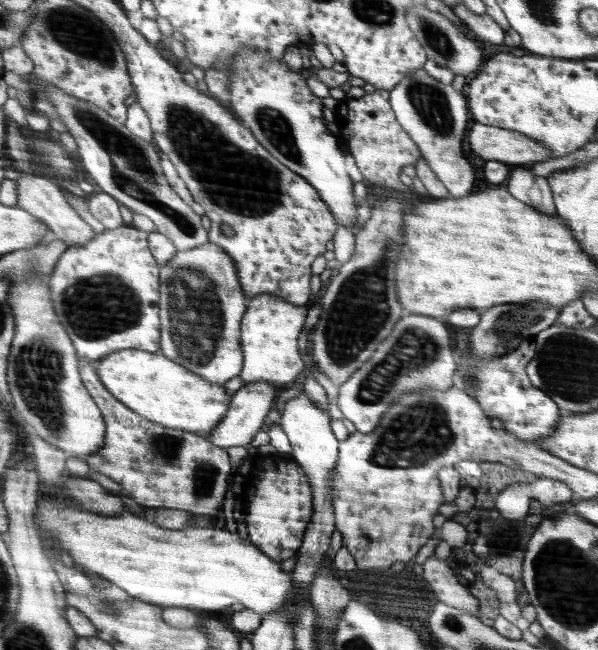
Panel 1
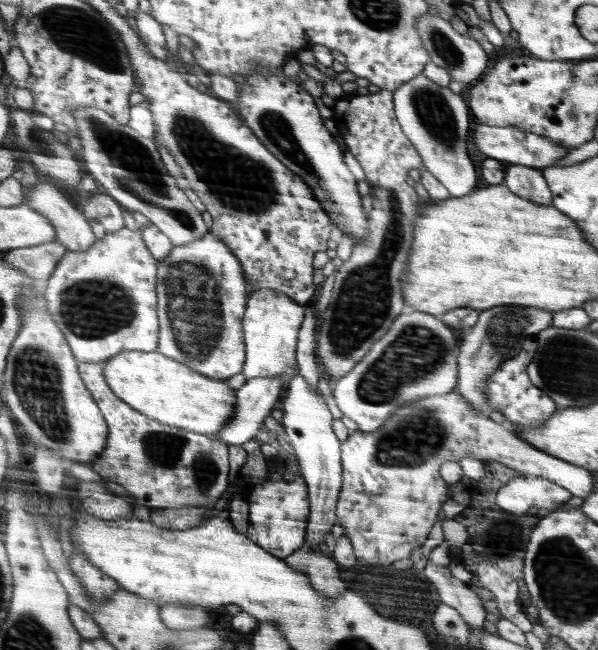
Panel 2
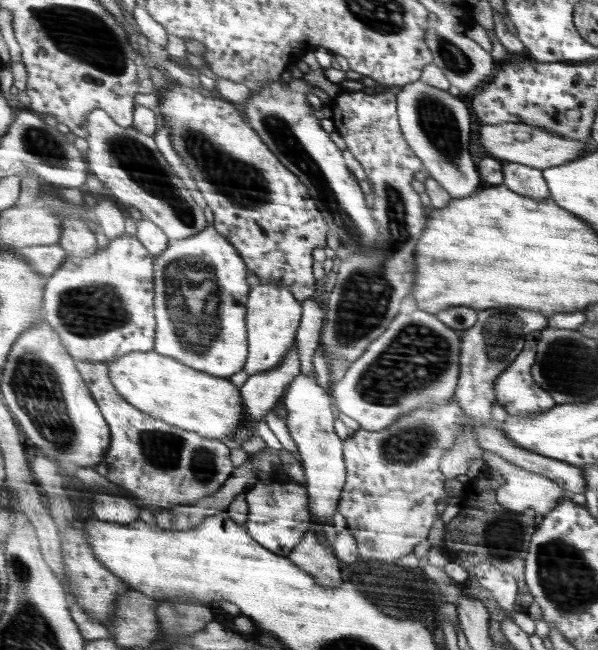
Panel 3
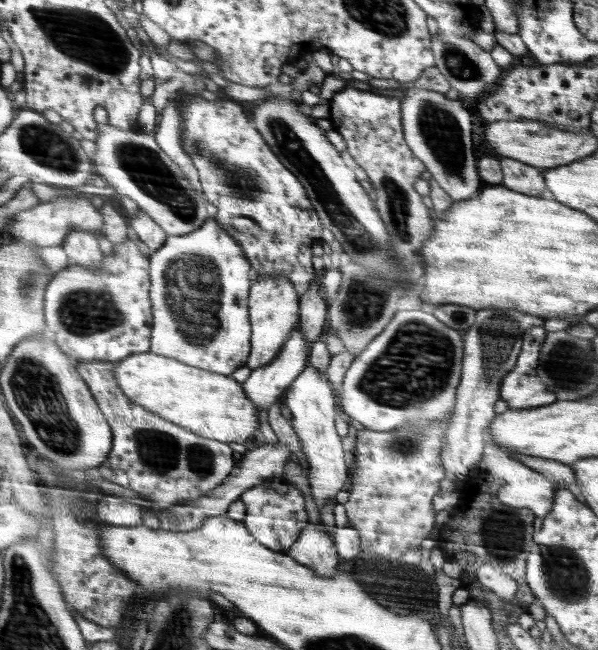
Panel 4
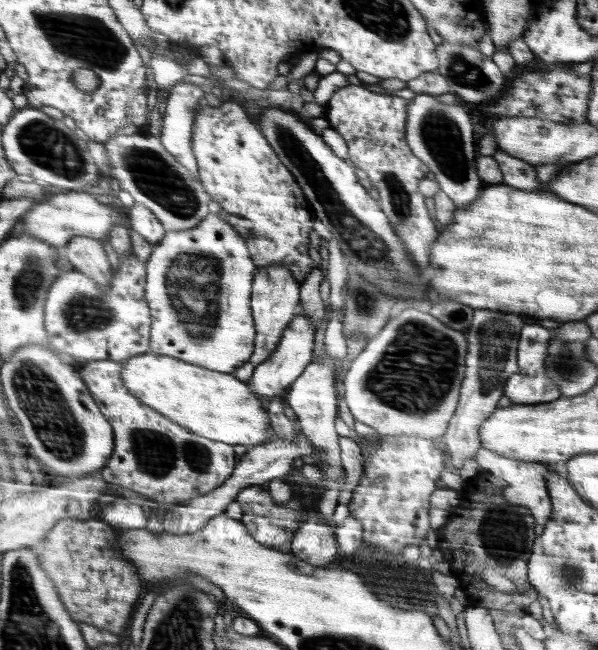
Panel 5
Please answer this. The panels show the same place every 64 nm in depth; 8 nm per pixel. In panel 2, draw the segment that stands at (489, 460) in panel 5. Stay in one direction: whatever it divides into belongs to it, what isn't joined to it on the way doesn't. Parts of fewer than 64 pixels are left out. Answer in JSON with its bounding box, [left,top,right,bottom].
[495,472,573,514]

